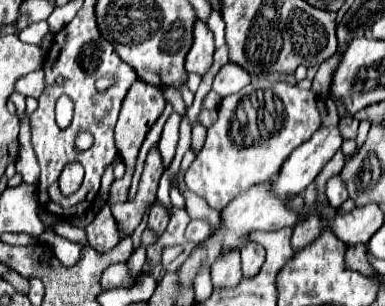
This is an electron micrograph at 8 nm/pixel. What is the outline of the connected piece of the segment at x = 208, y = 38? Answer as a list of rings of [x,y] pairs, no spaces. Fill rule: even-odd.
[[[196,20],[194,26],[194,44],[186,56],[186,70],[188,74],[194,72],[198,76],[204,76],[212,66],[212,54],[214,54],[214,38],[208,26],[200,20]]]

